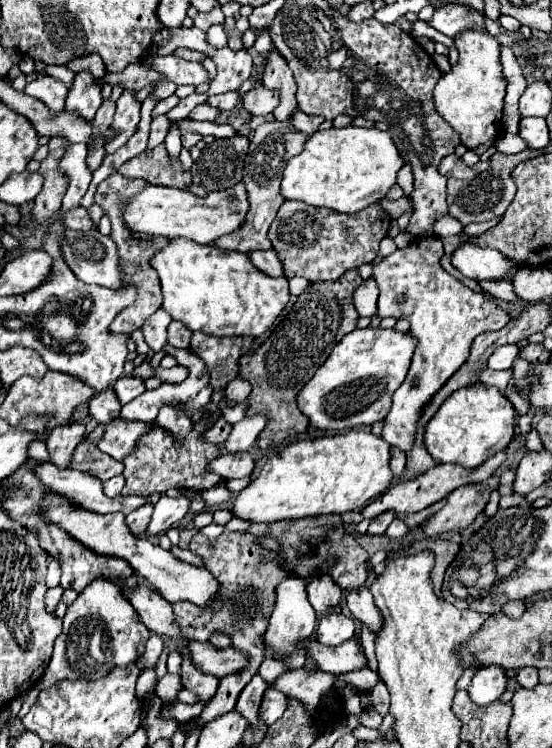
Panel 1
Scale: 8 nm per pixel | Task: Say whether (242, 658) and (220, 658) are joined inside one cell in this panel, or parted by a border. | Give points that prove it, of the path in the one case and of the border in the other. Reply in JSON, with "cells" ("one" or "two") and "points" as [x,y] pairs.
{"cells":"one","points":[[233,657]]}

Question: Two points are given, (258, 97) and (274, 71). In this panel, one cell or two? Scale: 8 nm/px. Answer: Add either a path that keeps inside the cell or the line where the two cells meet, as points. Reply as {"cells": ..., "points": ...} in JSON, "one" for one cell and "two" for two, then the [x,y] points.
{"cells":"two","points":[[261,84],[267,90],[279,93],[279,105],[278,107],[276,107],[276,109],[274,109],[274,112],[271,117]]}

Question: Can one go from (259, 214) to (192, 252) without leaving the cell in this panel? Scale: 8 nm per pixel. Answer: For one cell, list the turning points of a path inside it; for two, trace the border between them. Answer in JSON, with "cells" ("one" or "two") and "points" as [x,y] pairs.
{"cells":"two","points":[[214,244],[228,251],[235,251],[245,254],[257,250],[268,250],[271,248]]}

